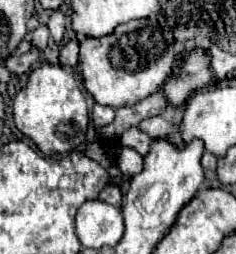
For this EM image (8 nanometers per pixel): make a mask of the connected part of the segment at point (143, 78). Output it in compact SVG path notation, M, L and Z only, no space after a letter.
M157 17L121 23L111 35L81 41L79 51L79 71L85 89L93 95L95 103L113 109L135 105L159 91L173 71L173 61L173 35L169 29L159 25Z

